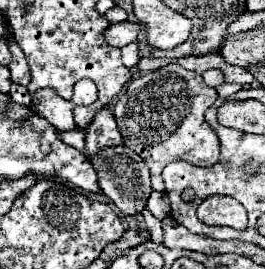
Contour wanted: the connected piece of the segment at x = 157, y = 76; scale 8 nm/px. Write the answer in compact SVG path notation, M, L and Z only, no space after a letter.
M168 64L128 82L124 96L114 106L114 118L124 144L146 160L152 174L152 190L164 190L162 168L172 160L184 160L196 166L212 166L218 162L220 144L216 132L204 120L204 112L216 98L216 90L206 86L198 72L178 64Z

